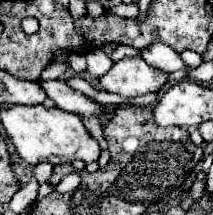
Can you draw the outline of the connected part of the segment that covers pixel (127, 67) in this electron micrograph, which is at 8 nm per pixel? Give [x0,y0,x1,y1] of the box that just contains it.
[100,58,168,98]

